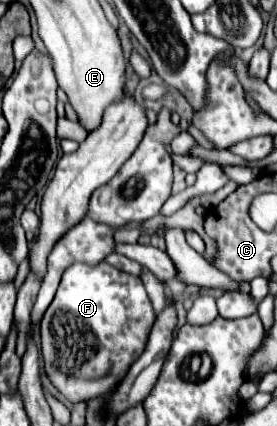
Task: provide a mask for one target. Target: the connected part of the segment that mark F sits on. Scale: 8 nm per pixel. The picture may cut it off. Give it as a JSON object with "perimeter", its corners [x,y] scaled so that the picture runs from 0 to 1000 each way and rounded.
{"perimeter":[[[278,615],[249,624],[220,653],[184,718],[148,751],[148,826],[177,892],[256,944],[321,939],[386,920],[394,911],[415,911],[458,878],[466,859],[509,836],[545,779],[552,746],[560,732],[495,648],[437,638],[386,615],[357,615],[343,624]]]}

